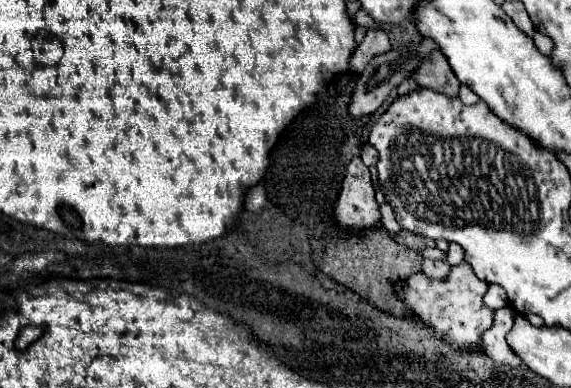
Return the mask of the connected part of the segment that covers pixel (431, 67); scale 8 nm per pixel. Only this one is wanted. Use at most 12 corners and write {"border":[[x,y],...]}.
{"border":[[441,51],[431,53],[413,79],[457,97],[459,79]]}

